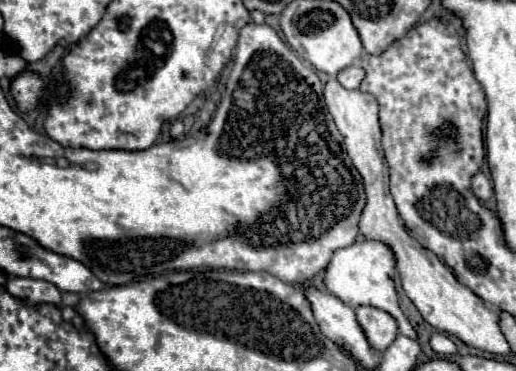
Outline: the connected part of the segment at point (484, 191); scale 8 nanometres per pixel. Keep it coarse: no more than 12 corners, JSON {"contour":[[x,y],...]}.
{"contour":[[483,173],[473,175],[473,193],[481,201],[491,197],[491,181]]}

